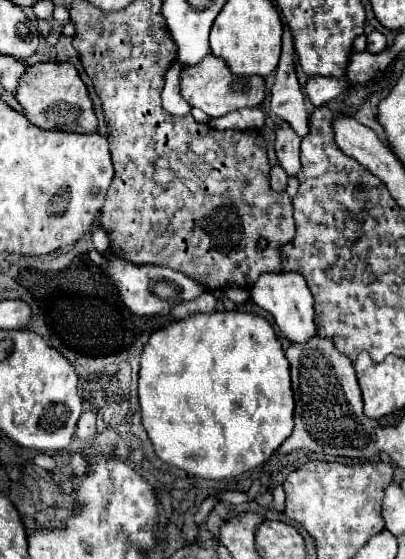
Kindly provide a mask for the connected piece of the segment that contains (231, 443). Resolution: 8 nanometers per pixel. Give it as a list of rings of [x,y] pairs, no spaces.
[[[241,311],[193,313],[152,333],[141,353],[139,403],[157,457],[203,479],[233,479],[267,463],[293,431],[295,401],[283,347],[263,317]]]

